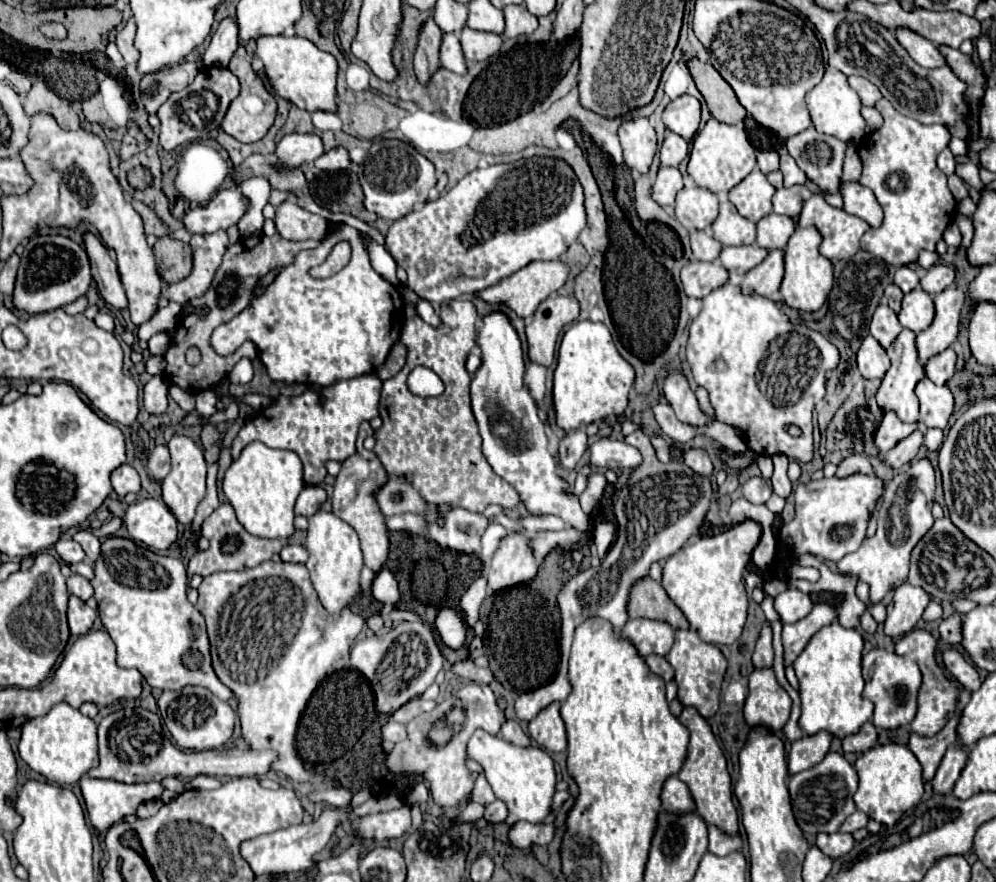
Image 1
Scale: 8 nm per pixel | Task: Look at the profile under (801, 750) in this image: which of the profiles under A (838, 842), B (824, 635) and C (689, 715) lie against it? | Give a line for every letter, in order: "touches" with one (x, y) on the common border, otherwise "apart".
A: apart
B: touches (821, 730)
C: apart

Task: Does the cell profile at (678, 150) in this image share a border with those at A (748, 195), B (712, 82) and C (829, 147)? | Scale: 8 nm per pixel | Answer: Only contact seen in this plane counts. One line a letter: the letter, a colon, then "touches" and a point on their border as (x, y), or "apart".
A: apart
B: apart
C: apart

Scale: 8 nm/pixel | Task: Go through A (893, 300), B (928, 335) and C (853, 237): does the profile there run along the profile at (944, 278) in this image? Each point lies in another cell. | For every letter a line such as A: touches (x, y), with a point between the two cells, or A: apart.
A: apart
B: touches (944, 289)
C: apart

